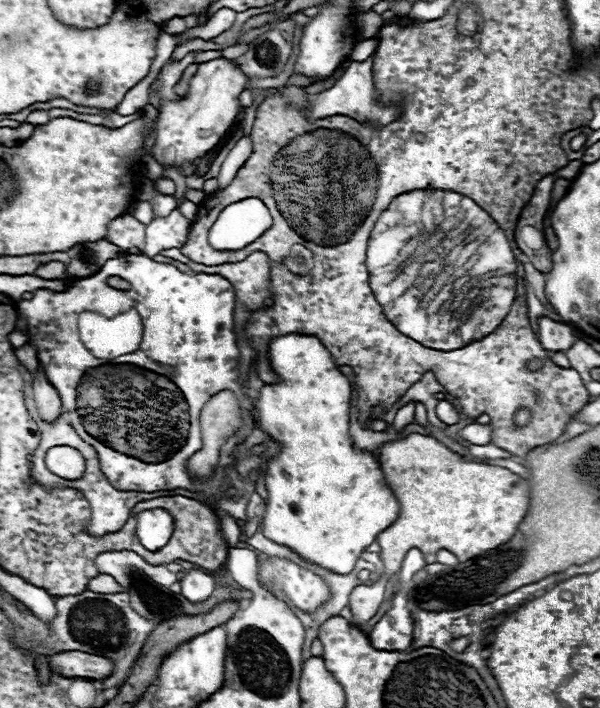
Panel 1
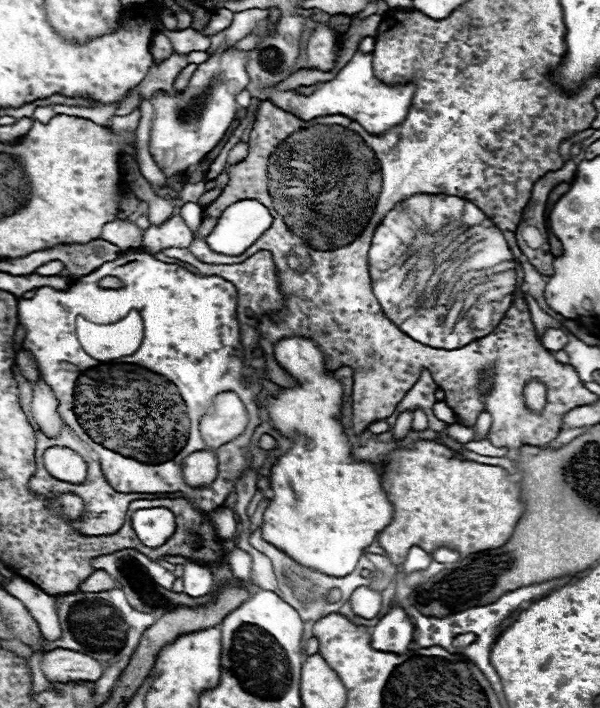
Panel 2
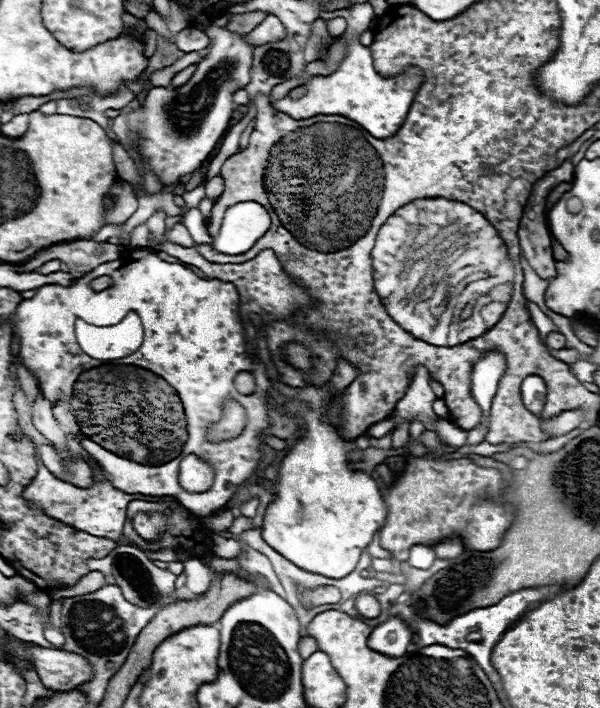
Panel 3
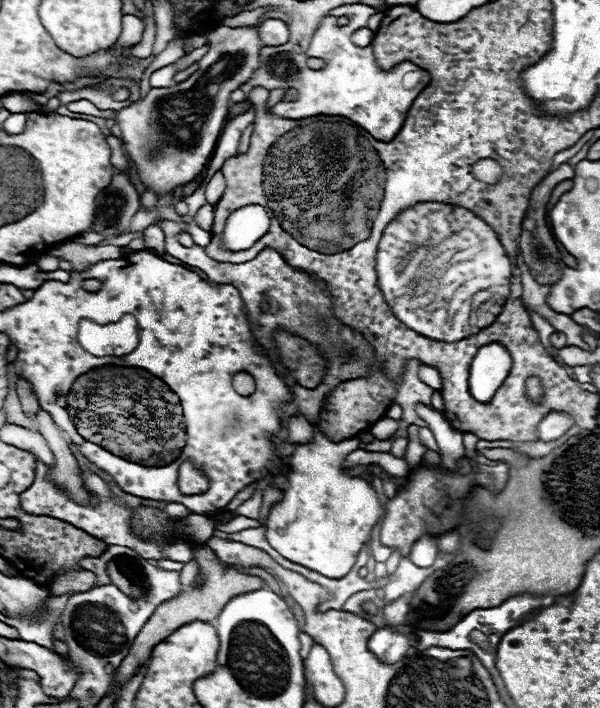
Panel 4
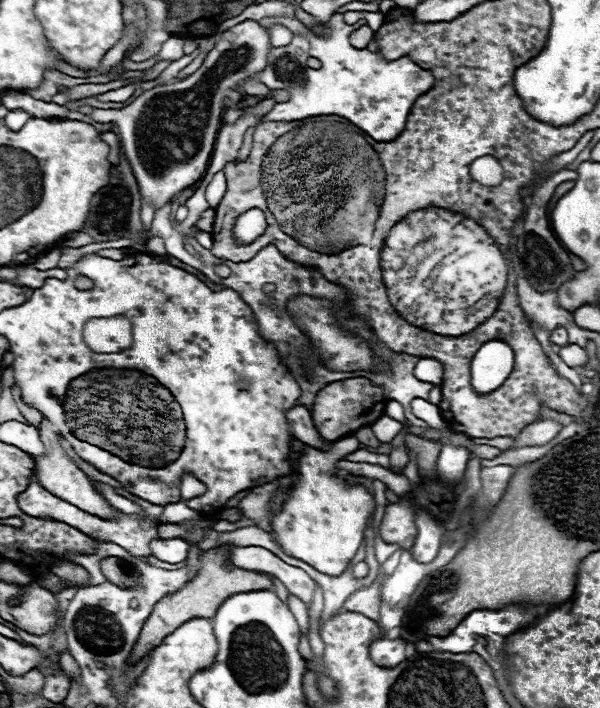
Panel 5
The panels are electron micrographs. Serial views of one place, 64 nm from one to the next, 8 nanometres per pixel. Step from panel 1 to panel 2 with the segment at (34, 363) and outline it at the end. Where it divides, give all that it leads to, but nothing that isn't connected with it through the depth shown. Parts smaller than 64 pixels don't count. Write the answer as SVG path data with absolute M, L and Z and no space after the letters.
M26 350L16 352L16 366L20 368L20 374L22 374L30 384L36 384L36 382L38 382L40 374L38 374L38 370L36 370L36 366L34 366L32 356L30 356Z

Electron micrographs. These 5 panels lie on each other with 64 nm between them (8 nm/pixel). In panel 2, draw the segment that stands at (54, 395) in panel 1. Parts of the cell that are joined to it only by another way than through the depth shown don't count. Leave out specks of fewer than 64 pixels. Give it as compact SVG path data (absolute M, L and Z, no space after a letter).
M38 380L34 384L32 418L34 418L36 426L40 430L44 430L44 434L52 434L52 438L56 438L56 434L60 434L60 430L62 430L62 420L60 420L56 408L58 408L58 400L52 396L50 388L42 380Z

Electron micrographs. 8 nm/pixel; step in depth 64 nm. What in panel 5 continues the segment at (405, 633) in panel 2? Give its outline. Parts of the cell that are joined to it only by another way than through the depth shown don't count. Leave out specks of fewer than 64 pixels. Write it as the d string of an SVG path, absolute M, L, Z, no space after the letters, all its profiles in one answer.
M386 636L378 638L372 642L370 646L370 654L372 654L372 660L378 664L378 666L384 666L384 668L392 668L392 666L398 666L400 662L406 660L404 656L404 640L388 640Z

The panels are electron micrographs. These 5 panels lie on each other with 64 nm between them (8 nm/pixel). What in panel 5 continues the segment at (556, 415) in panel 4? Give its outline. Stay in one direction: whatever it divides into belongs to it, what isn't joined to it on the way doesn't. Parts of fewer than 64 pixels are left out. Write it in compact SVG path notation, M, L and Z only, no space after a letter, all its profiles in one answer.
M542 420L542 422L534 422L528 428L524 428L520 432L518 438L512 440L510 448L520 448L520 446L540 446L550 442L558 432L560 432L560 424L552 422L552 420Z

